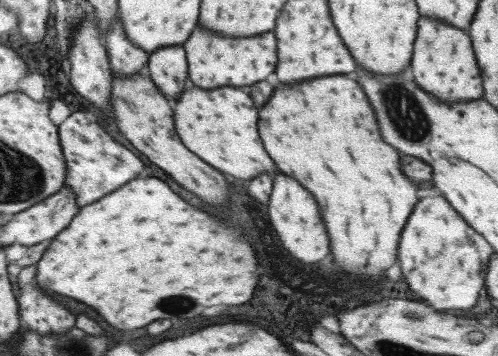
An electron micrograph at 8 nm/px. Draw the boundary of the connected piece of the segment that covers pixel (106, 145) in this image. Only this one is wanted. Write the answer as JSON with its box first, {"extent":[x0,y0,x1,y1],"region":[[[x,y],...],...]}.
{"extent":[57,112,143,208],"region":[[[72,112],[57,125],[57,134],[67,166],[63,186],[67,186],[75,194],[75,204],[79,208],[83,204],[91,204],[99,200],[107,192],[117,190],[125,182],[137,178],[139,172],[143,172],[139,158],[133,156],[130,150],[115,141],[95,122],[87,120],[83,112]]]}

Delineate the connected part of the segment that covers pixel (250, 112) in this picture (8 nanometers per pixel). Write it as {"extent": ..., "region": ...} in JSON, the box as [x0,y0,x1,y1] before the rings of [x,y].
{"extent":[171,88,275,180],"region":[[[189,88],[183,90],[177,100],[171,101],[171,110],[175,130],[183,146],[215,170],[237,180],[251,180],[259,174],[275,178],[275,164],[263,150],[257,136],[257,110],[245,92],[237,88],[215,88],[209,92]]]}

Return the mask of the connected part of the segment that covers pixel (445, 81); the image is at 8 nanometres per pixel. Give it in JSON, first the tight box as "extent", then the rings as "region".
{"extent":[409,16,482,103],"region":[[[419,16],[415,34],[409,64],[413,73],[413,82],[423,92],[431,94],[435,100],[447,103],[482,98],[481,74],[475,62],[467,31],[445,24],[440,19],[433,20],[429,16]]]}

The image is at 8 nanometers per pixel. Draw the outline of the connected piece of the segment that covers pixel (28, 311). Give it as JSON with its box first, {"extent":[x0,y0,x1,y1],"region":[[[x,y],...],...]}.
{"extent":[18,264,73,334],"region":[[[37,264],[21,268],[18,273],[18,311],[21,312],[21,328],[37,334],[63,334],[73,328],[73,316],[47,298],[33,282]]]}

